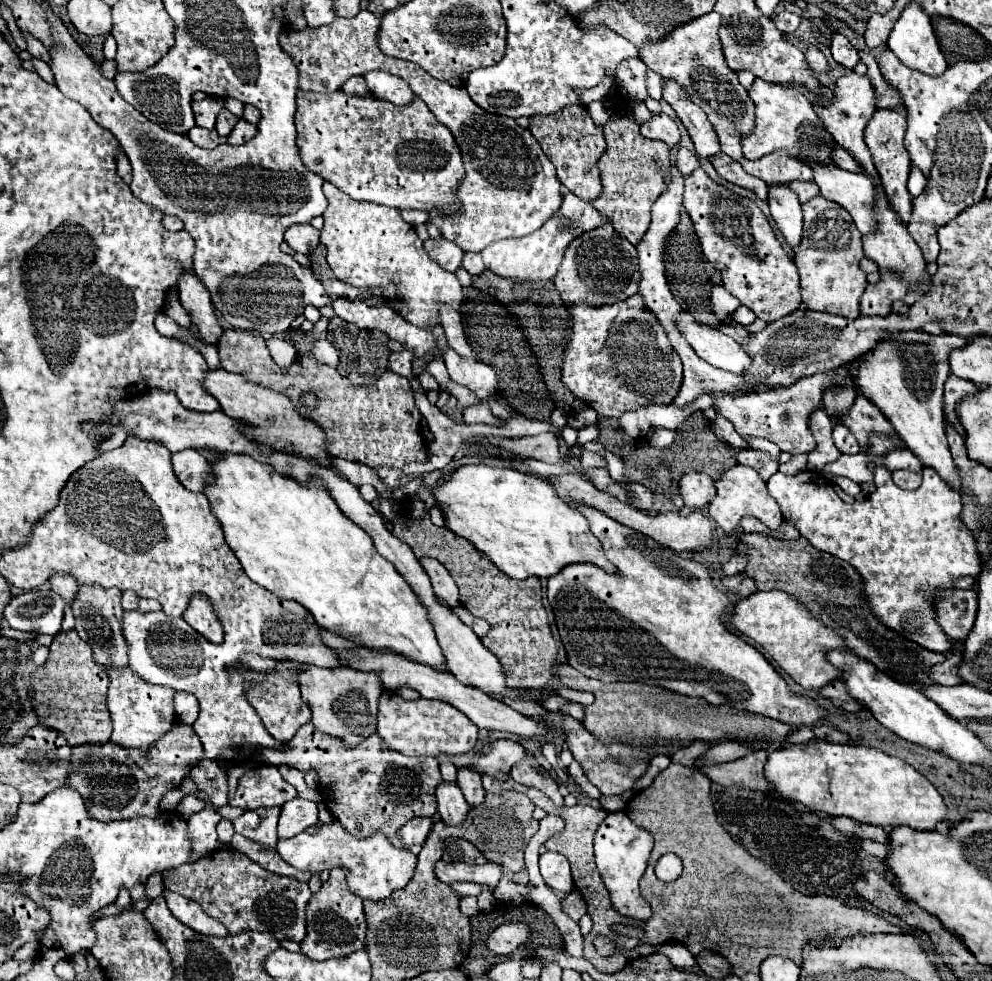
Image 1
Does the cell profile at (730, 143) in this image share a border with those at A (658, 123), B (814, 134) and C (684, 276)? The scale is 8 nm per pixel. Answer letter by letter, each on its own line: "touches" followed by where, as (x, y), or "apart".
A: apart
B: touches (753, 124)
C: apart

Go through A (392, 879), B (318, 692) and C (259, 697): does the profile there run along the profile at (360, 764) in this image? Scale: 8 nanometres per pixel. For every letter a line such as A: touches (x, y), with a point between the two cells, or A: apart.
A: touches (369, 836)
B: touches (338, 739)
C: touches (297, 732)

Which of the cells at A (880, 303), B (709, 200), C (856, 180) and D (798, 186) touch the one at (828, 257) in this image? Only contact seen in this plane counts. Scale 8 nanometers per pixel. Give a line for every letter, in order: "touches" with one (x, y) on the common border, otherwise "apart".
A: touches (859, 300)
B: touches (798, 280)
C: touches (845, 209)
D: touches (810, 199)

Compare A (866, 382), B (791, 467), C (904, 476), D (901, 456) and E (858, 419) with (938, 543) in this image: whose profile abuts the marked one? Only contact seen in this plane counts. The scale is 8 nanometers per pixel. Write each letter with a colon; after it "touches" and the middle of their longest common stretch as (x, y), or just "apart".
A: touches (942, 478)
B: touches (791, 474)
C: touches (903, 488)
D: touches (886, 453)
E: touches (878, 434)

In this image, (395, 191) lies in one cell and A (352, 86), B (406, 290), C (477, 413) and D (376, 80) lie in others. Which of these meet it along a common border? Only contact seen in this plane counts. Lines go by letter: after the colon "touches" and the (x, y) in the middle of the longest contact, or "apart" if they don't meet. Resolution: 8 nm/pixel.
A: touches (353, 94)
B: touches (361, 200)
C: apart
D: touches (391, 101)

